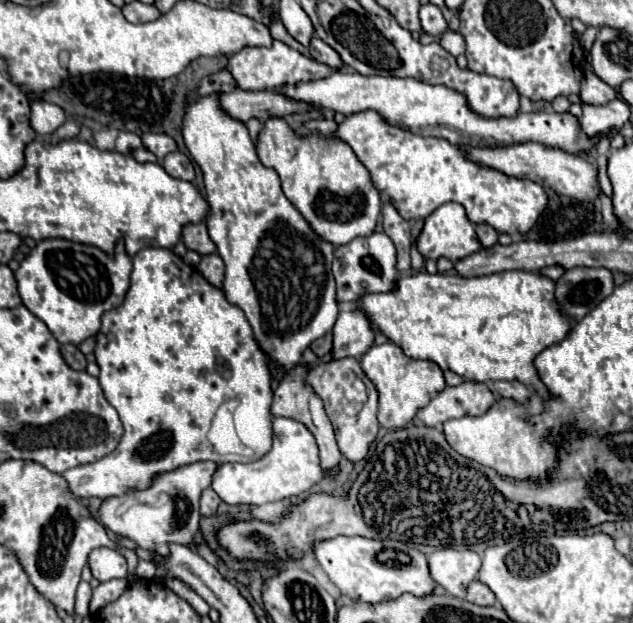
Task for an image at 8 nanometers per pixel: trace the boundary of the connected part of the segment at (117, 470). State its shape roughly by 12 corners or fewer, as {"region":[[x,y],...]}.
{"region":[[168,248],[102,316],[124,436],[76,498],[220,462],[220,404],[255,454],[273,390],[244,312]]}

